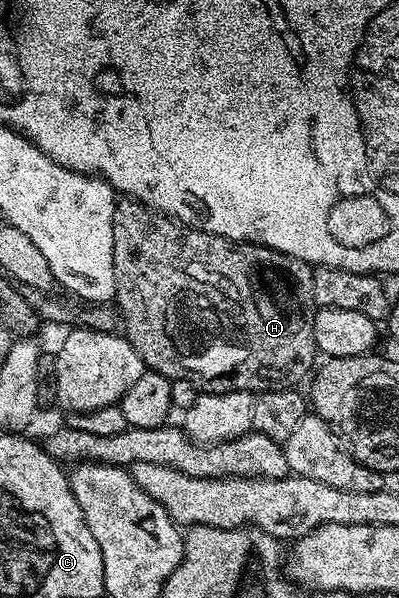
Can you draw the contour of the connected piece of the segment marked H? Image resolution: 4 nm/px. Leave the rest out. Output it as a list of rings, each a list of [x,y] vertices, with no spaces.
[[[122,198],[115,203],[112,218],[112,238],[114,249],[114,300],[120,313],[120,324],[124,335],[133,348],[142,355],[147,369],[170,377],[171,380],[187,380],[198,388],[199,393],[208,392],[275,392],[278,388],[294,388],[302,379],[311,375],[315,367],[314,356],[319,355],[316,338],[313,336],[313,322],[316,311],[312,294],[314,268],[289,256],[287,252],[277,252],[265,248],[263,244],[248,244],[226,240],[211,232],[201,232],[198,228],[187,228],[169,216],[155,214],[144,204],[133,198]]]

